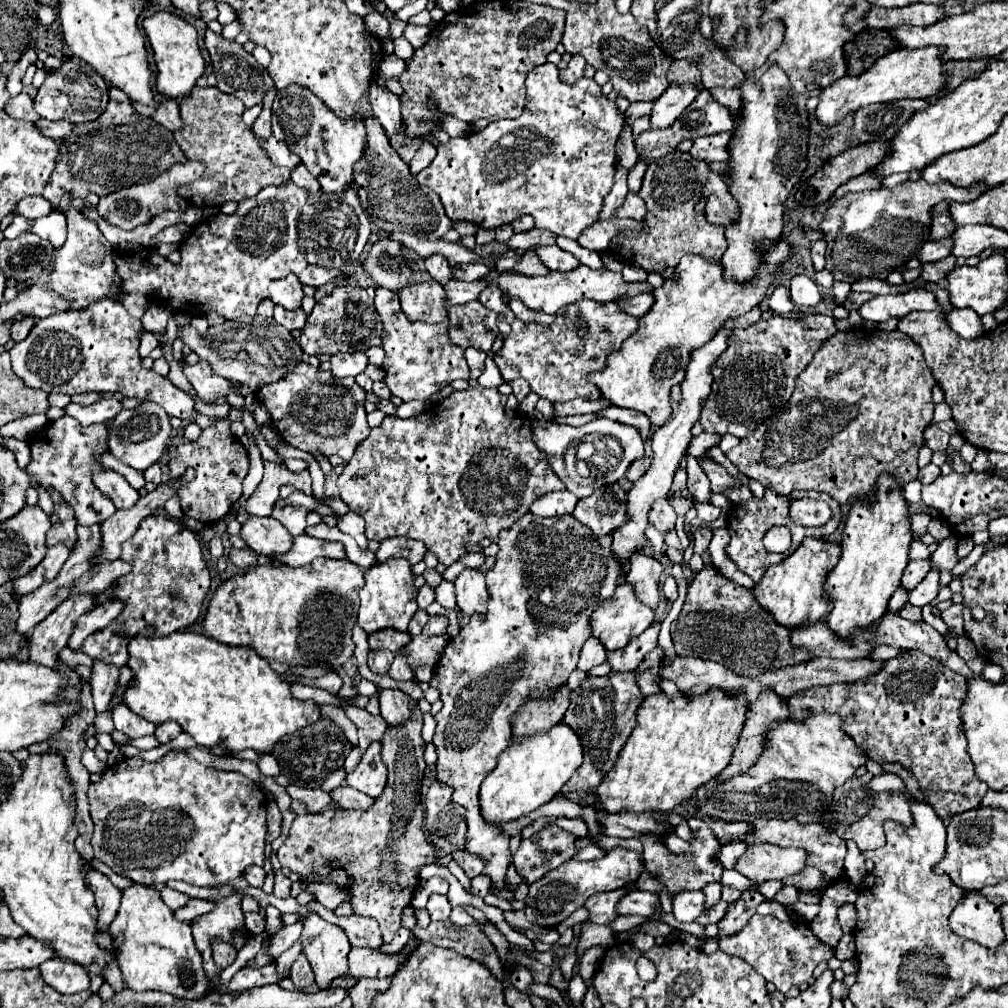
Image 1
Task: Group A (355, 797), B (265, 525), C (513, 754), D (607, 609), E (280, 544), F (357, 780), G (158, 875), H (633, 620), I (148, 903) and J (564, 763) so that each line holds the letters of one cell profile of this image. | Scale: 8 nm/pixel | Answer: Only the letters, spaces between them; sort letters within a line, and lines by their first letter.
A
B E
C J
D H
F
G
I

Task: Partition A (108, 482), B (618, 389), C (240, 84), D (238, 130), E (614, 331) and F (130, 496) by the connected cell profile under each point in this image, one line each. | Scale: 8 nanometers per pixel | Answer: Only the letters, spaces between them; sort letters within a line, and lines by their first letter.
A F
B
C
D
E

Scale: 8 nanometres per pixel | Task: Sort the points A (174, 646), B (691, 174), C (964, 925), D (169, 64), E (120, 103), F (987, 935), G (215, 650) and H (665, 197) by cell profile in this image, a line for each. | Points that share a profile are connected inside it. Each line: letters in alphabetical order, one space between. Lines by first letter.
A G
B H
C F
D
E

